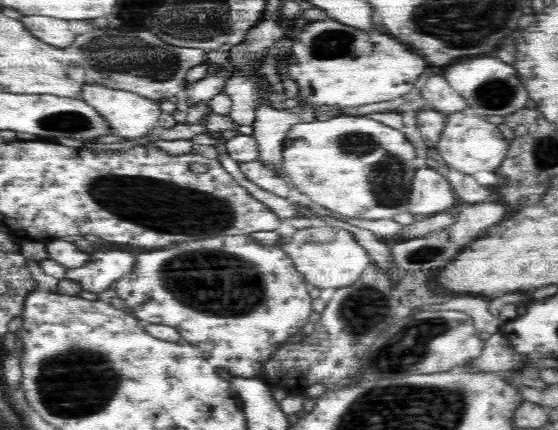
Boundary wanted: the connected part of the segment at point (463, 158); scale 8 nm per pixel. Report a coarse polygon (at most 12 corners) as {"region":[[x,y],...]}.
{"region":[[447,115],[436,148],[449,168],[499,170],[508,141],[484,116]]}

